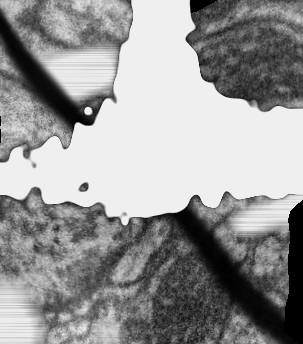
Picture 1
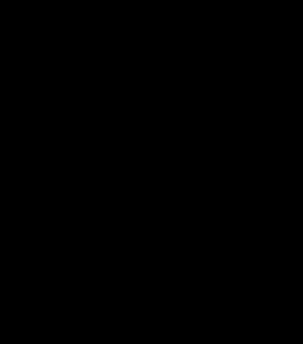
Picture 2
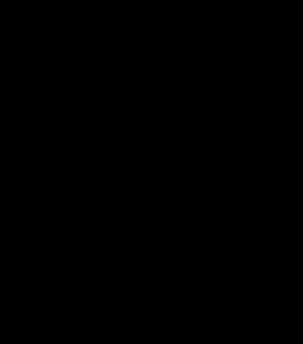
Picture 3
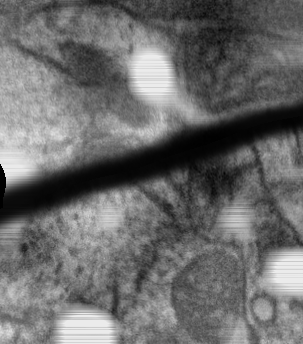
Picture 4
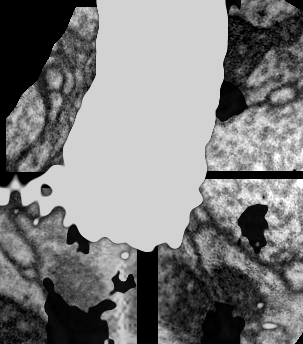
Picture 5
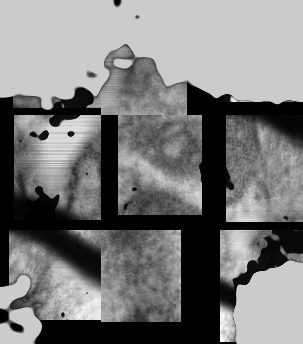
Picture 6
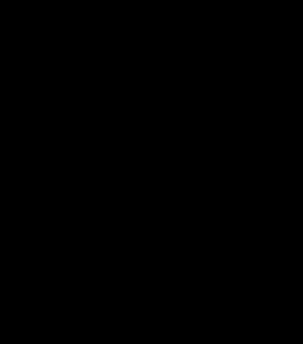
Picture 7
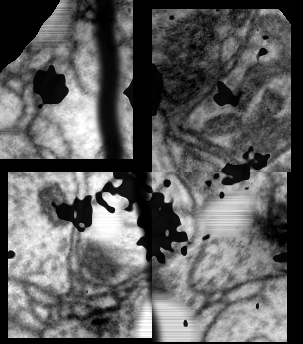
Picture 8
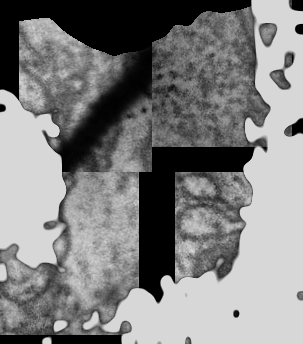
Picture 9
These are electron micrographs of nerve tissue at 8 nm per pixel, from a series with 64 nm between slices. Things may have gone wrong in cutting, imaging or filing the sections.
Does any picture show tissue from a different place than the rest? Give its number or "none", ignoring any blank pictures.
8

